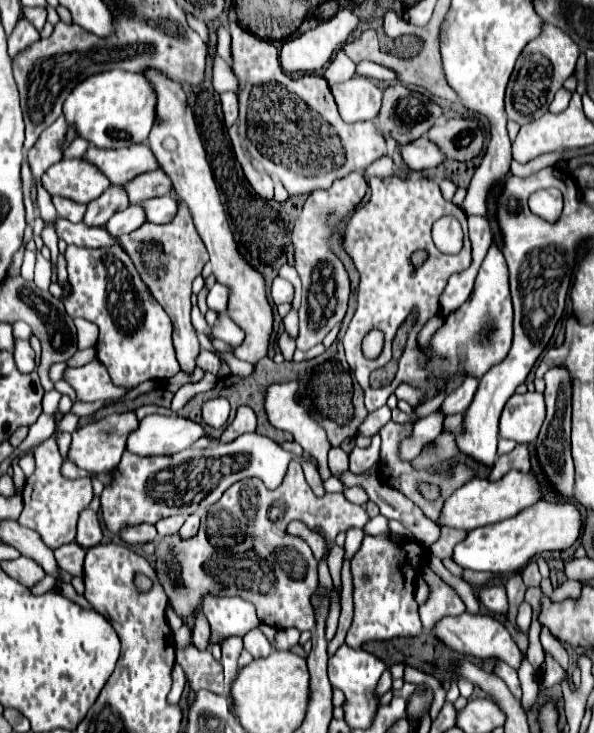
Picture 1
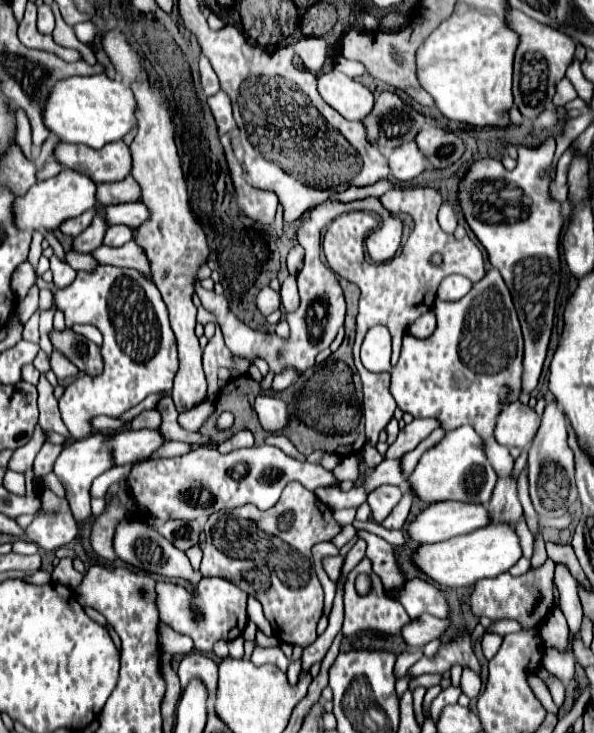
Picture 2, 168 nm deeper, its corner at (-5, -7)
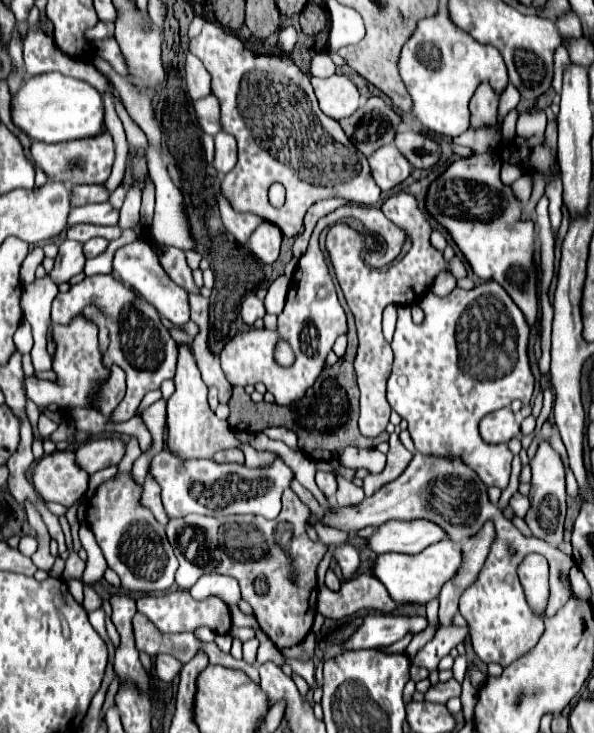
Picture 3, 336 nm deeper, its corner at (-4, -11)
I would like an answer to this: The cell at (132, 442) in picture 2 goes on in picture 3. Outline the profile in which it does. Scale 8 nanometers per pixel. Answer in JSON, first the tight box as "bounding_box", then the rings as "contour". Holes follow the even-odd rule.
{"bounding_box":[74,439,126,475],"contour":[[[94,439],[74,449],[78,465],[86,469],[90,475],[110,465],[118,465],[124,457],[124,451],[126,443],[122,439]]]}

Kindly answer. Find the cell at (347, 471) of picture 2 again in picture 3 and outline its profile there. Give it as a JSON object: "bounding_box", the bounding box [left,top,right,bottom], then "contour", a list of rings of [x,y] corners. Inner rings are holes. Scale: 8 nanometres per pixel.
{"bounding_box":[316,471,338,497],"contour":[[[318,471],[318,473],[316,473],[316,483],[318,483],[318,487],[324,491],[326,497],[332,497],[332,495],[336,493],[336,489],[338,489],[336,477],[334,477],[332,473],[326,473],[326,471]]]}

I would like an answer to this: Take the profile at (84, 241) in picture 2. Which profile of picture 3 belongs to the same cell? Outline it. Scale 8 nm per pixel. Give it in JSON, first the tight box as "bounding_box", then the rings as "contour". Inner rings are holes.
{"bounding_box":[50,241,86,285],"contour":[[[64,241],[60,245],[58,257],[56,257],[56,265],[50,273],[50,277],[60,285],[66,283],[70,277],[82,273],[86,257],[84,257],[84,245],[78,241]]]}

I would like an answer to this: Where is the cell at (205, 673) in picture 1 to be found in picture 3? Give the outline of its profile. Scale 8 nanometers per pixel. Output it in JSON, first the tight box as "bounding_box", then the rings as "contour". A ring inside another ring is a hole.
{"bounding_box":[154,655,184,683],"contour":[[[158,655],[154,667],[156,667],[156,677],[160,681],[166,681],[168,683],[168,681],[174,681],[178,677],[180,669],[184,667],[184,663],[180,663],[178,659],[174,659],[170,655]]]}

